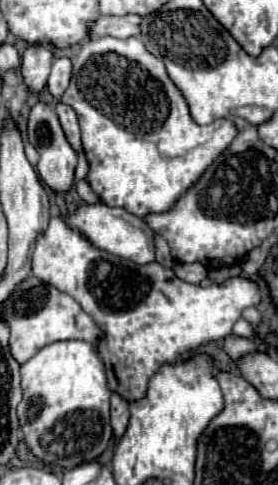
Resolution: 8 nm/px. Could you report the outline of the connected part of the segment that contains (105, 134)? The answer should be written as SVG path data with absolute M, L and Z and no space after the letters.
M92 38L80 46L72 66L74 70L70 86L60 102L74 108L80 120L82 146L90 164L86 182L102 204L120 206L140 218L150 212L170 210L186 188L190 188L202 176L202 172L216 160L216 156L224 152L224 148L228 148L238 134L228 118L214 120L210 126L198 126L188 112L184 96L168 78L164 62L152 56L140 38Z

